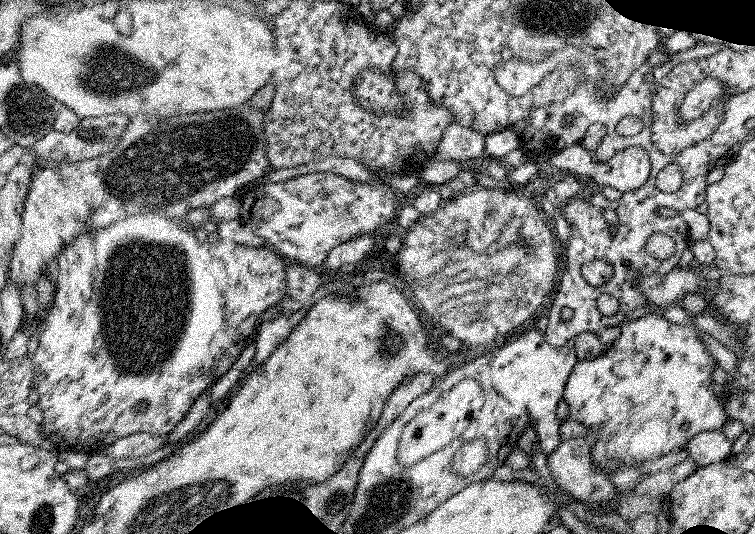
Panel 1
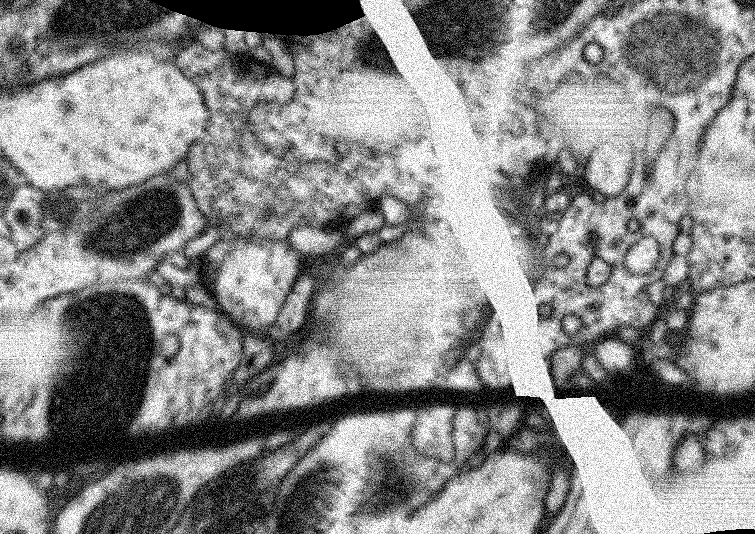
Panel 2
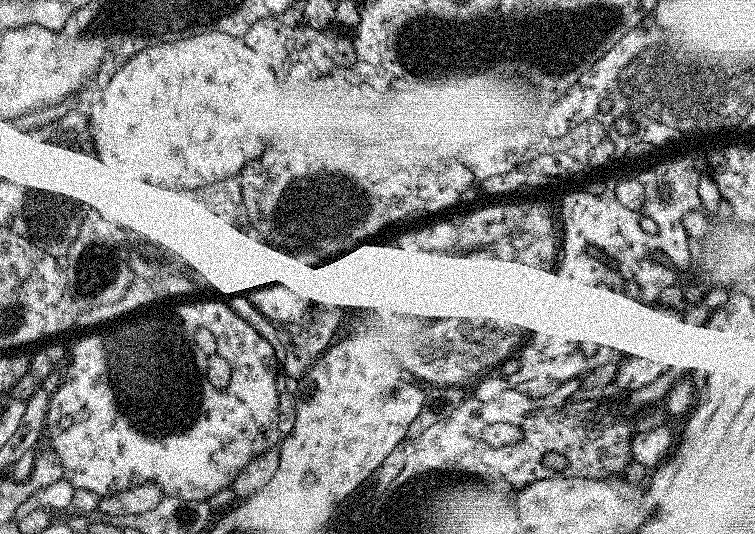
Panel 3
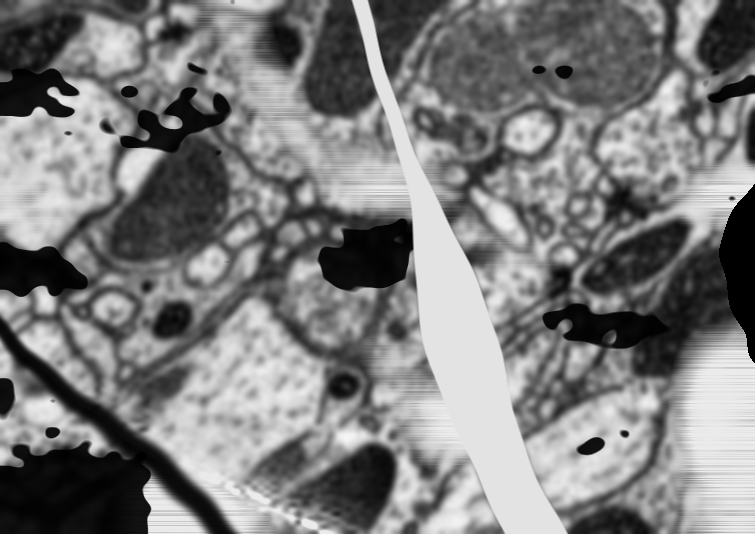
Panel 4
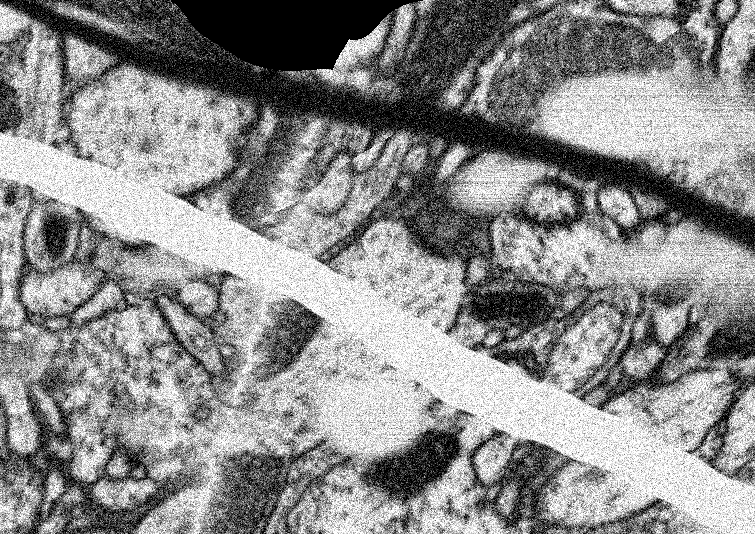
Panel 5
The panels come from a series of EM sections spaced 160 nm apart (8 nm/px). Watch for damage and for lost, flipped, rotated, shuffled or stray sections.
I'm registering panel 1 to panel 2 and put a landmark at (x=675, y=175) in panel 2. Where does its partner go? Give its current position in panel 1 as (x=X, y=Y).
(x=698, y=172)

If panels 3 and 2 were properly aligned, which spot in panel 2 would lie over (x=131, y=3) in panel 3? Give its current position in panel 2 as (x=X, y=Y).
(x=69, y=20)

